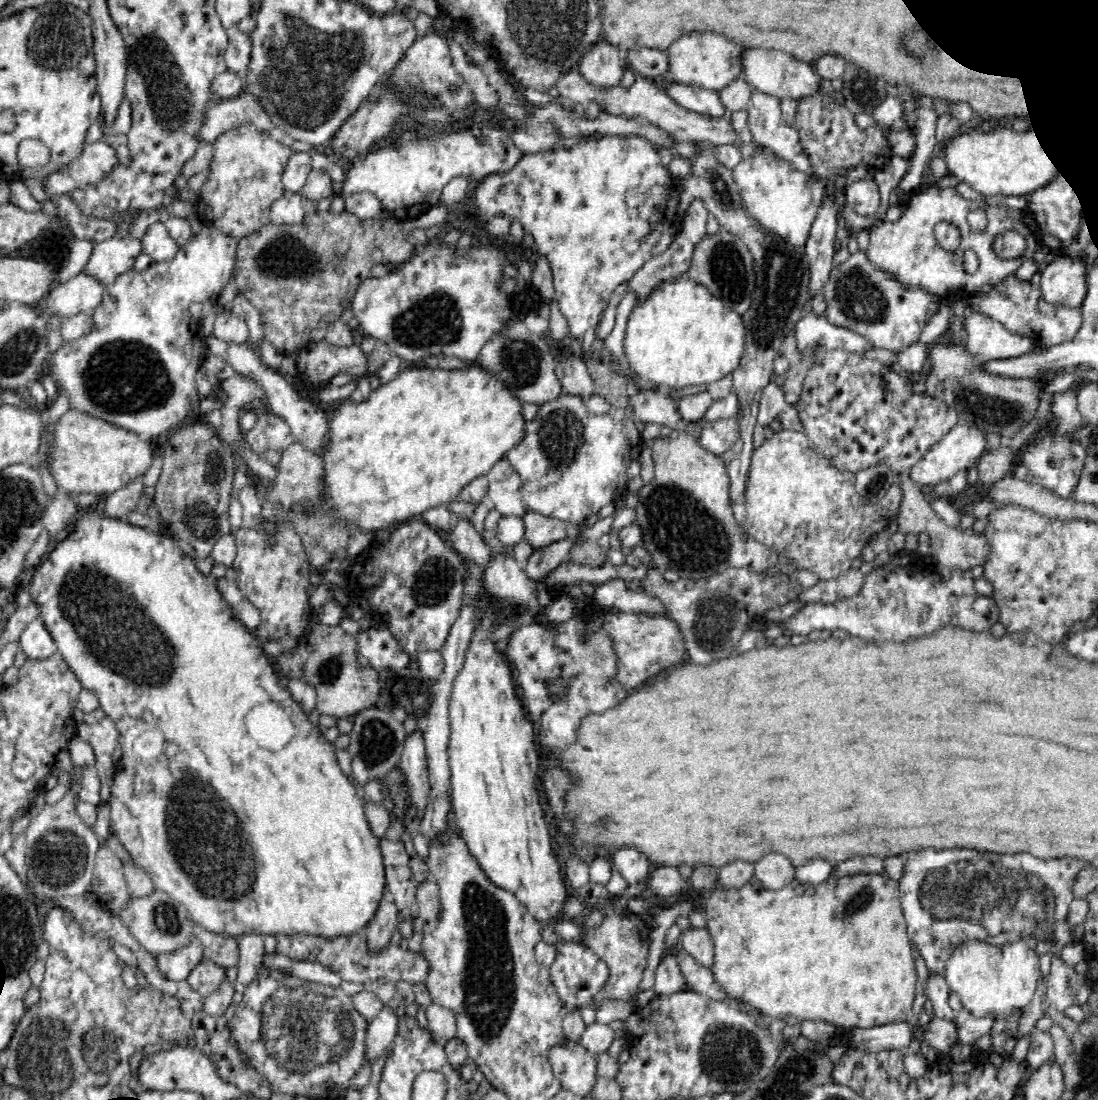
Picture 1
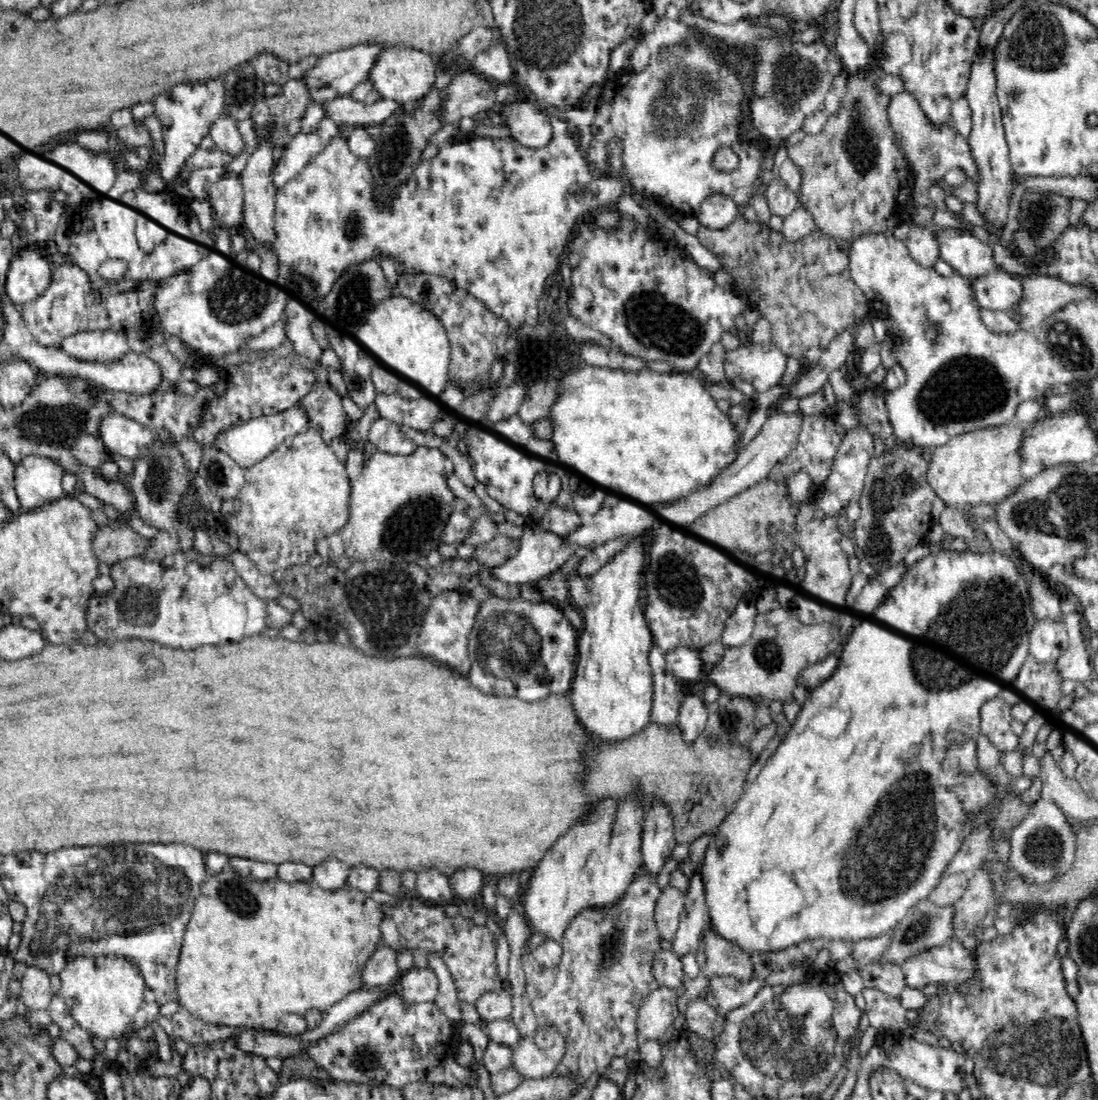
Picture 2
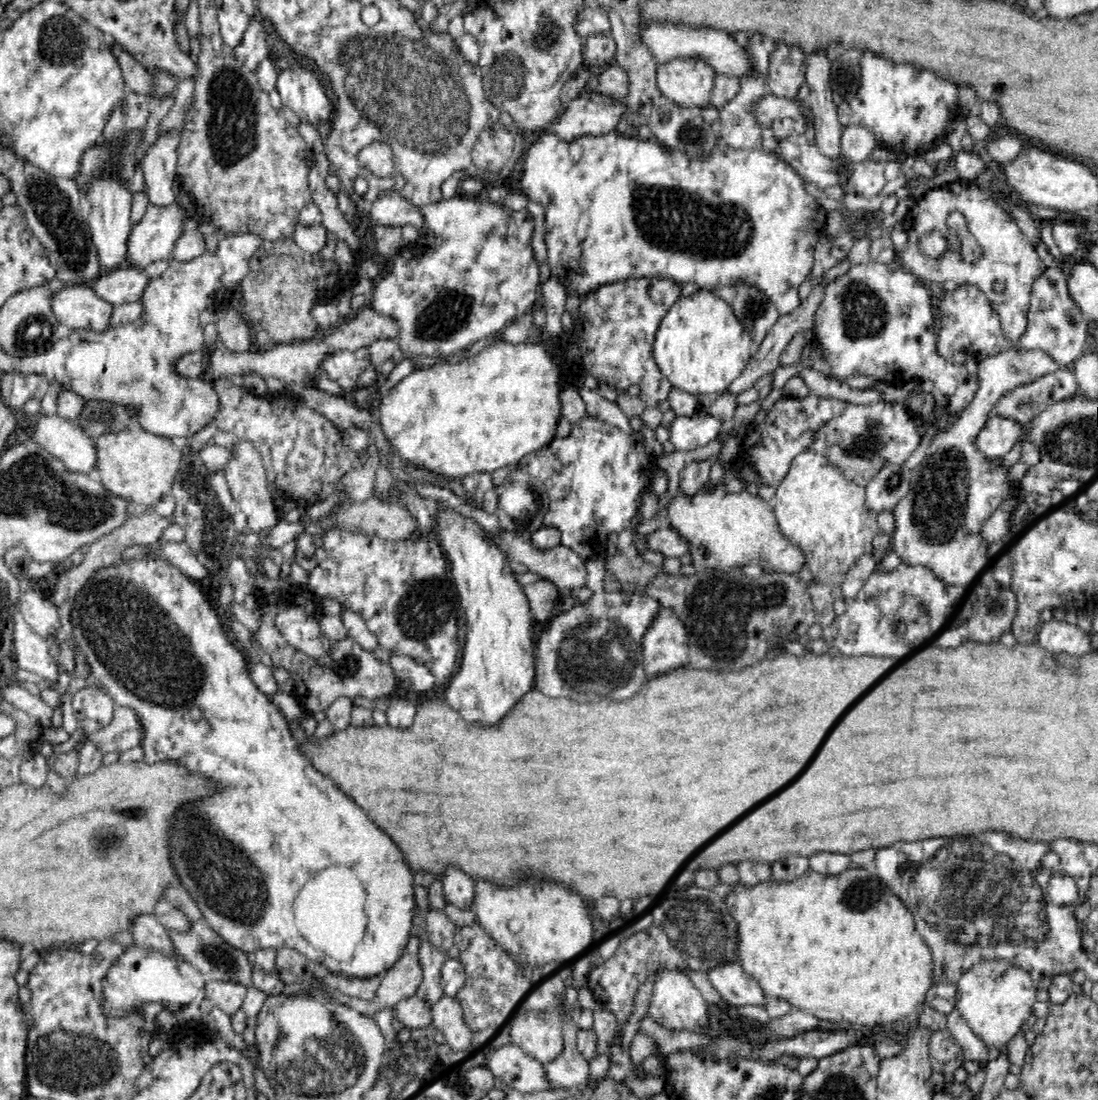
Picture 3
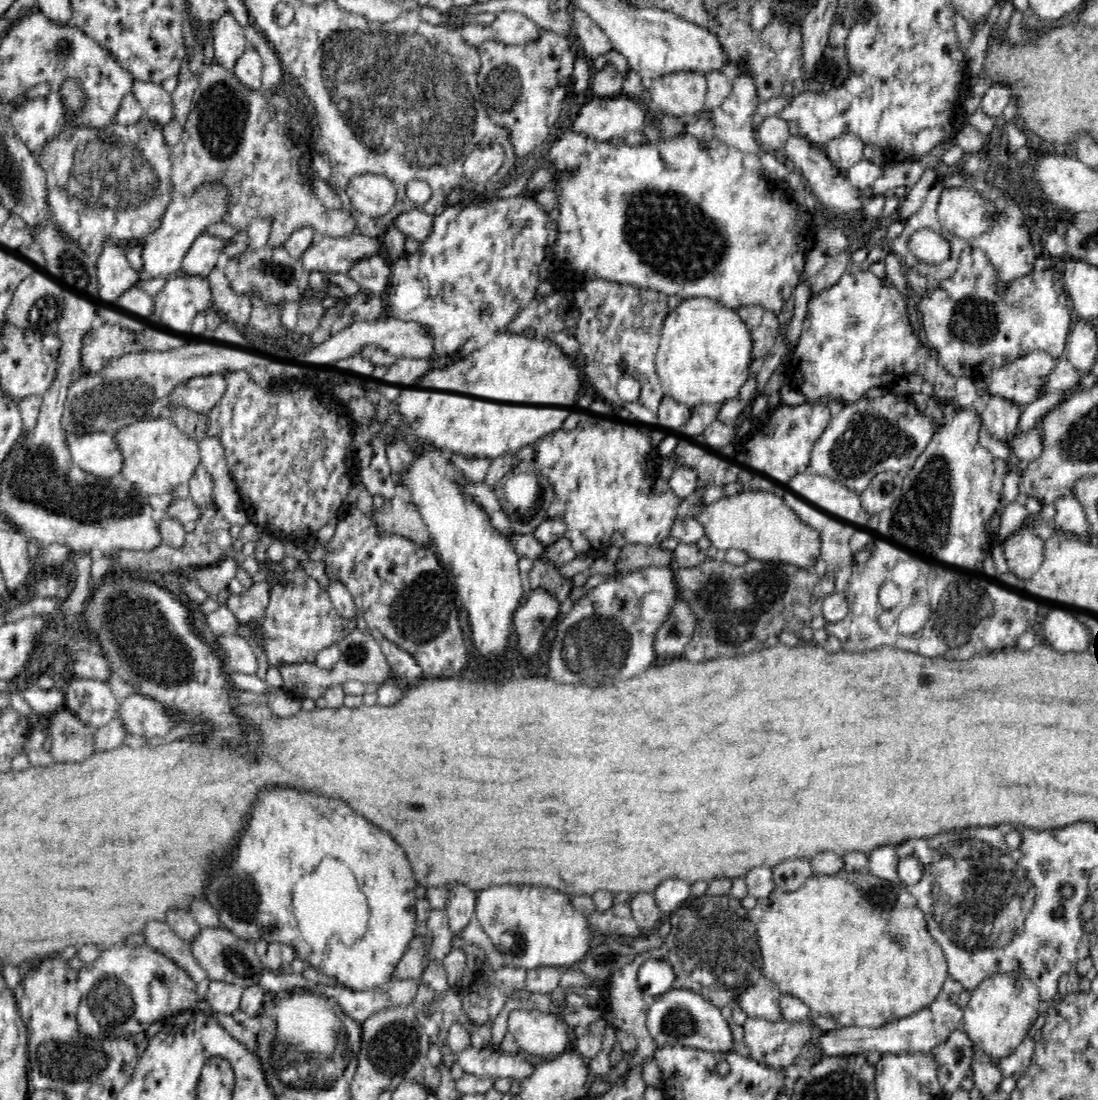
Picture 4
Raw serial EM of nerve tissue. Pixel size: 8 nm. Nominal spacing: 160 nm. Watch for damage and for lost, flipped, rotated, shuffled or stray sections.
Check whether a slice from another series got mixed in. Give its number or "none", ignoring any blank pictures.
none

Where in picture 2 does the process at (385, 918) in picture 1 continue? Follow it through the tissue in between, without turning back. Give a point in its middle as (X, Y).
(722, 958)

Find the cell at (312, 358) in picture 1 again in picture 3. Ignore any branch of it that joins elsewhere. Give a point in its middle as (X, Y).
(343, 367)

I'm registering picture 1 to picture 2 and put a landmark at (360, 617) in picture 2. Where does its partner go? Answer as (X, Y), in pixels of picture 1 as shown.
(740, 623)

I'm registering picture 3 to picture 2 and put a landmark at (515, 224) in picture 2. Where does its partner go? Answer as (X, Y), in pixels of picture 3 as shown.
(580, 219)

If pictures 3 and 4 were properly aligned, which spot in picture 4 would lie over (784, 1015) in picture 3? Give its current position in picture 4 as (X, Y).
(791, 1019)

